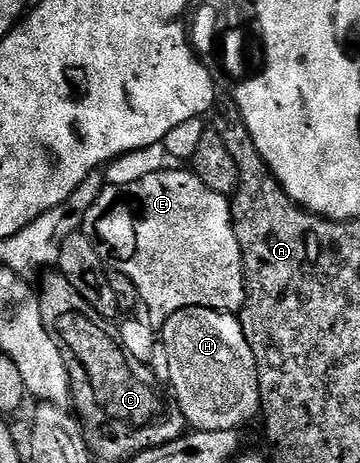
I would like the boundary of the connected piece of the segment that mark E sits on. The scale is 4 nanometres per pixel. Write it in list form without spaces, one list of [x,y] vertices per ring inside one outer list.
[[[191,170],[150,174],[125,188],[105,186],[88,212],[86,231],[97,244],[105,265],[132,279],[148,311],[146,320],[153,326],[163,326],[178,310],[187,308],[212,308],[215,312],[236,314],[244,306],[244,259],[232,225],[229,197],[210,190]]]

